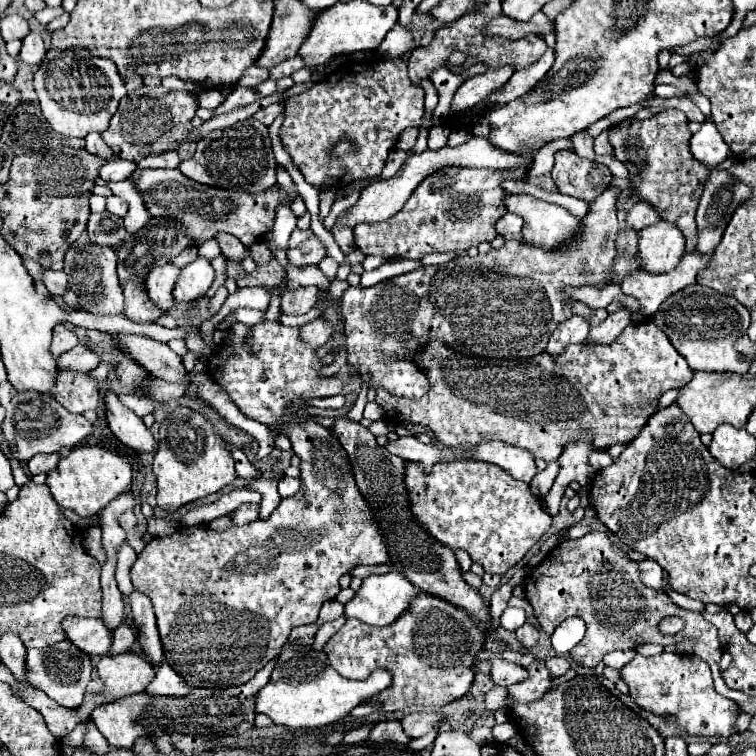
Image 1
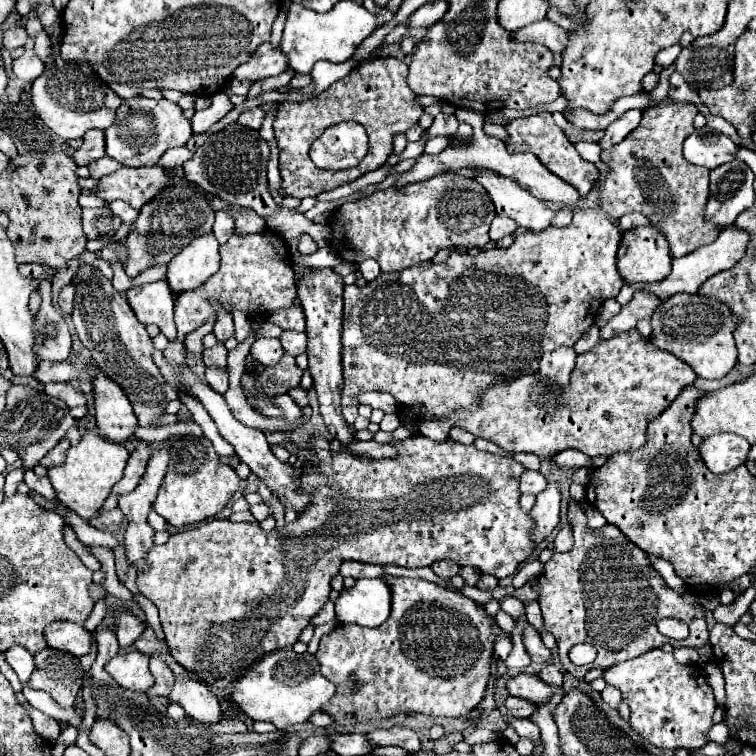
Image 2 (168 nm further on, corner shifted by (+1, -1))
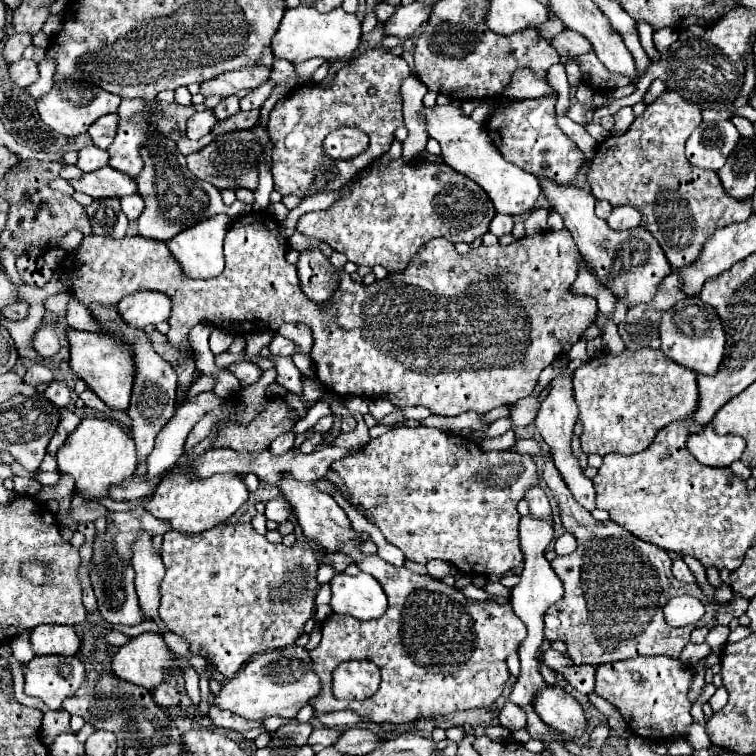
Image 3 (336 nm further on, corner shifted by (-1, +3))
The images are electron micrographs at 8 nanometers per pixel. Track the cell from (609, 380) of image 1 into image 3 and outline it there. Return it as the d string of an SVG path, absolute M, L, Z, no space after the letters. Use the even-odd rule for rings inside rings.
M642 348L642 350L624 350L622 354L600 352L598 356L590 358L574 372L574 394L578 400L578 422L582 422L582 450L586 454L600 454L606 456L610 452L620 454L636 454L650 446L656 436L656 430L670 424L670 420L686 418L694 410L698 400L698 386L696 386L696 372L686 370L684 366L672 362L662 350Z

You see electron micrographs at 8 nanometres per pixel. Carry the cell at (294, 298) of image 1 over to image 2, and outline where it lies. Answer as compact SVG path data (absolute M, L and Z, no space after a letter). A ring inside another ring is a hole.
M294 304L286 310L274 312L268 320L278 324L282 330L300 330L300 332L304 332L304 328L306 328L306 318L304 318L304 312L302 312L300 304Z

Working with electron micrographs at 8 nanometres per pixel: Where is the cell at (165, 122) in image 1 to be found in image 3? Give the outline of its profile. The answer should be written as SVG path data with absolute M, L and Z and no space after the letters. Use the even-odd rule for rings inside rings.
M124 98L120 108L118 108L118 132L114 142L110 144L110 166L116 170L122 170L126 174L138 176L140 170L144 168L144 160L140 156L140 150L146 146L146 142L152 136L162 136L178 142L182 138L182 132L178 130L178 122L162 110L162 106L156 100L144 100L144 98Z

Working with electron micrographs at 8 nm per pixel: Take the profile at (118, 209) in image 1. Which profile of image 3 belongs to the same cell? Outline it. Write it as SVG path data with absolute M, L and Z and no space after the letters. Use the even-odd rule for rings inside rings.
M140 194L122 196L120 198L120 204L122 204L122 212L128 216L128 220L138 220L138 216L144 210L144 200L140 198Z

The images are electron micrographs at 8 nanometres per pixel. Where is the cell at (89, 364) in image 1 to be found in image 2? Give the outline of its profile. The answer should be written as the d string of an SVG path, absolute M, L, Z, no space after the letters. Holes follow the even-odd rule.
M40 362L32 376L42 384L70 382L78 378L78 370L74 368L72 362Z

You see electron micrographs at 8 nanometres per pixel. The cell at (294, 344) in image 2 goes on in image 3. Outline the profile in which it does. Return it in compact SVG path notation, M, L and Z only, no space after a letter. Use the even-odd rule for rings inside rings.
M276 334L276 336L272 338L272 342L270 342L270 352L272 352L272 354L280 354L280 356L292 356L292 354L296 352L296 346L294 346L292 340Z

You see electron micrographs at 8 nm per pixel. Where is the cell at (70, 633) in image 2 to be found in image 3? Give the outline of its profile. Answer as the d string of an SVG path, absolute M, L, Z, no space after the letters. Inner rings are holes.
M42 624L32 630L34 652L42 654L62 654L74 656L80 648L80 636L74 626L58 626L58 624Z

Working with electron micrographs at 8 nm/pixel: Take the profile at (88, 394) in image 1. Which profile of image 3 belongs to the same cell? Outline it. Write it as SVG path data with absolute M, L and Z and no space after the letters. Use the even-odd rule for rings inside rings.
M50 382L48 388L44 390L44 396L46 396L50 402L54 402L58 408L64 408L64 406L70 404L72 392L70 392L70 388L68 388L64 382Z

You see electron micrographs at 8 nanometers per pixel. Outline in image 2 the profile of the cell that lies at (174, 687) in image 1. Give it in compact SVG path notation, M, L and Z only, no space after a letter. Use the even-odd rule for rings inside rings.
M176 678L174 690L168 696L168 700L182 704L186 714L196 722L216 724L222 720L218 698L202 682Z

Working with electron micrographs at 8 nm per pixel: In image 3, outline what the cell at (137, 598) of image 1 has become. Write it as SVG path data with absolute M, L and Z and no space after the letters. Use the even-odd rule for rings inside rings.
M164 680L160 686L156 686L152 690L152 694L154 694L154 700L158 702L158 706L164 706L164 708L176 706L178 704L178 698L180 698L176 686L170 680Z

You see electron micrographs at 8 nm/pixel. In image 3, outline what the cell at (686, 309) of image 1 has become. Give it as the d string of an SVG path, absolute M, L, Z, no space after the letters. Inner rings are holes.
M686 296L676 302L674 308L666 310L660 318L660 350L674 362L698 372L698 374L716 374L718 366L724 360L726 350L726 332L722 320L710 304L704 304L698 296Z

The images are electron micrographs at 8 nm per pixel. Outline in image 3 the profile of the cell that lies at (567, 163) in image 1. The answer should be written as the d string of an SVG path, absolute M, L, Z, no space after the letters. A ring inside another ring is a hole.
M546 96L538 100L522 100L522 102L510 102L508 106L498 106L494 108L486 128L492 140L496 142L496 148L508 162L536 176L556 178L558 182L568 184L582 170L588 168L588 162L580 152L580 148L556 126L554 102L556 96Z

